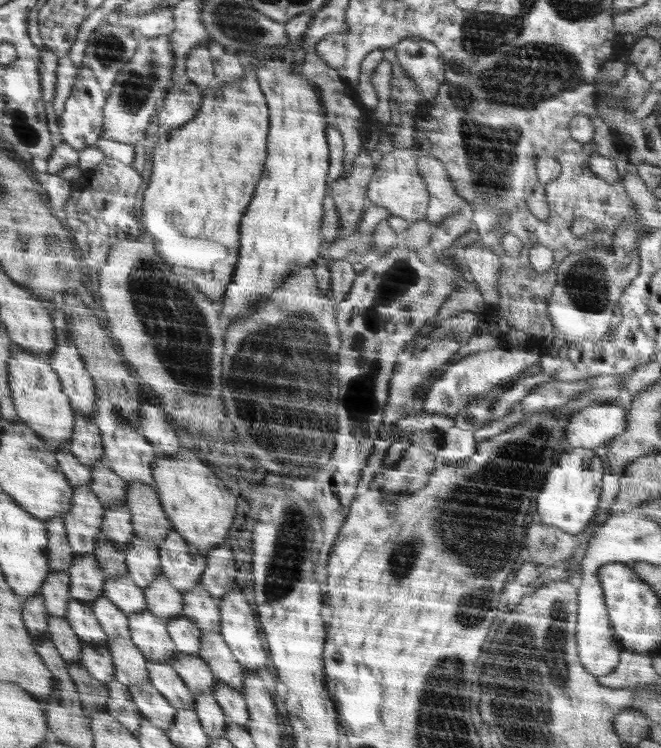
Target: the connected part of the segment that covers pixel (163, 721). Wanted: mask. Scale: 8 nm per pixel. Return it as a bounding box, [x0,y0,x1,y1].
[130,682,178,732]

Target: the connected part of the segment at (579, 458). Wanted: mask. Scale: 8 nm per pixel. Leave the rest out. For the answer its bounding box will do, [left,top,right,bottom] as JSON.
[536,448,604,535]

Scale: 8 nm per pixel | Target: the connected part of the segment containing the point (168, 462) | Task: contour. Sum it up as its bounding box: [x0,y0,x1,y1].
[153,449,236,555]

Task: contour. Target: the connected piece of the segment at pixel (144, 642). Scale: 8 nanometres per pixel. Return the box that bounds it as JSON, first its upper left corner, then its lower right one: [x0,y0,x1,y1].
[130,609,180,663]

